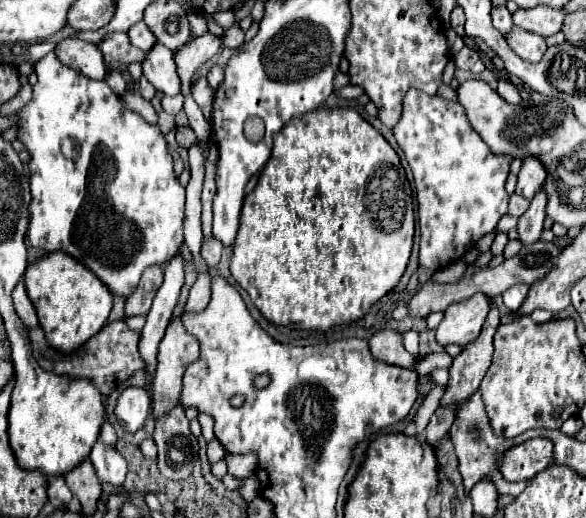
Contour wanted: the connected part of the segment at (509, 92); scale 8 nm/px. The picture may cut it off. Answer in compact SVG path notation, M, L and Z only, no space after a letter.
M499 81L499 87L497 87L497 93L507 101L507 103L511 103L511 105L519 105L521 103L521 97L519 97L519 91L517 91L517 87L513 85L513 83L509 83L509 81Z

